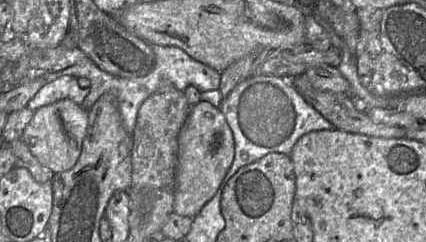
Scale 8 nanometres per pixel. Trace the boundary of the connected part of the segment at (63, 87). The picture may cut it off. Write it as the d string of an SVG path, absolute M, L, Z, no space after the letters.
M62 76L46 83L28 102L27 108L36 111L62 99L69 99L81 106L89 92L90 89L83 89L78 85L77 78Z

